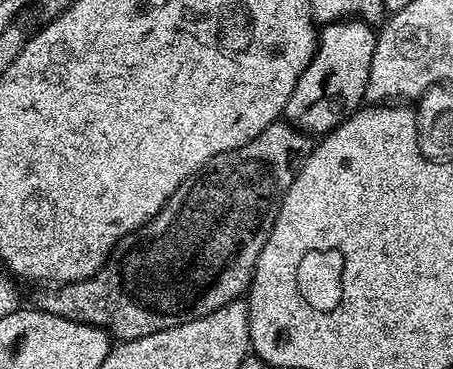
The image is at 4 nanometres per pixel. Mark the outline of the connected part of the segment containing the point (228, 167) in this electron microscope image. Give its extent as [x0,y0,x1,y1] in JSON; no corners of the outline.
[39,120,313,342]

